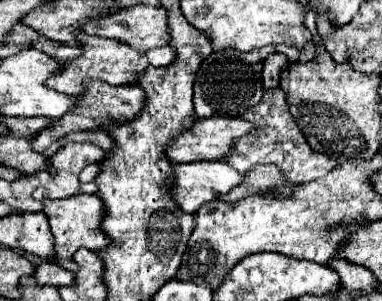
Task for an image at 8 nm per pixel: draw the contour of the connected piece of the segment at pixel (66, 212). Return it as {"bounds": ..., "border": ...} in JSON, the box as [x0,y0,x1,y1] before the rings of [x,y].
{"bounds":[43,194,111,272],"border":[[[77,194],[65,200],[49,200],[43,208],[45,216],[49,218],[51,232],[55,236],[55,262],[71,272],[77,270],[73,262],[73,254],[77,248],[87,248],[93,252],[99,252],[107,246],[111,246],[111,238],[101,232],[101,222],[105,218],[105,206],[103,200],[97,194]]]}

